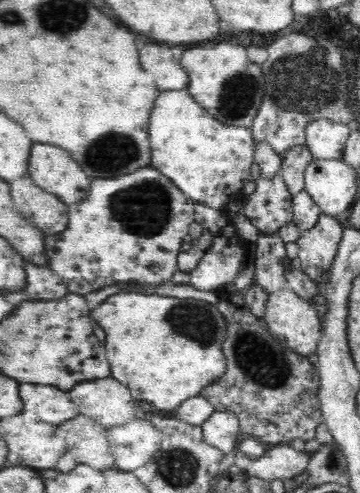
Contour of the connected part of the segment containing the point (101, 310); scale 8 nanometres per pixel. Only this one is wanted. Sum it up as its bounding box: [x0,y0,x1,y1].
[90,291,226,410]

